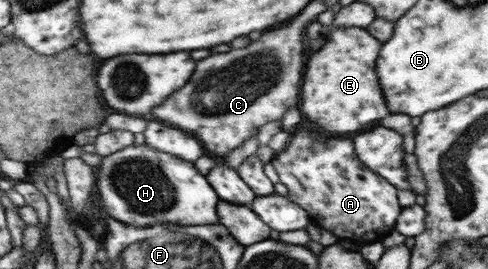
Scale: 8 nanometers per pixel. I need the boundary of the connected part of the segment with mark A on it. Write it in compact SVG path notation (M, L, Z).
M304 127L290 135L286 148L274 154L271 163L280 181L288 186L288 197L308 211L313 223L340 239L371 244L381 242L396 229L396 221L404 210L404 205L400 205L400 189L358 161L348 139L326 137Z

